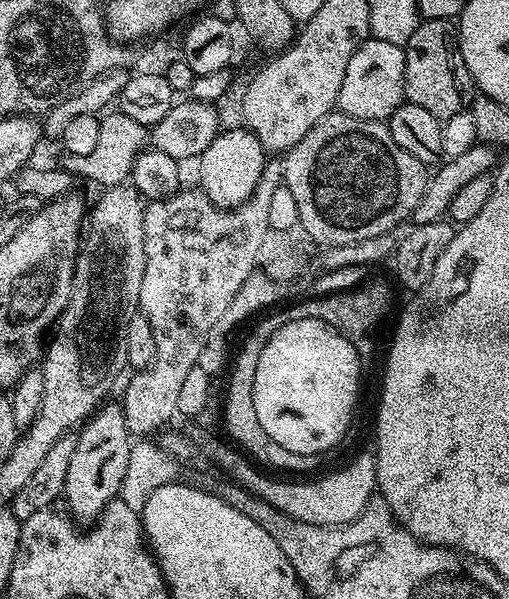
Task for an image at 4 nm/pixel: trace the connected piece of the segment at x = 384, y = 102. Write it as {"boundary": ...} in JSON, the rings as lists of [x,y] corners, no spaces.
{"boundary":[[[369,37],[346,64],[346,77],[342,79],[342,92],[338,92],[336,105],[339,113],[358,120],[384,122],[399,108],[404,96],[404,46],[395,46],[386,40]]]}

